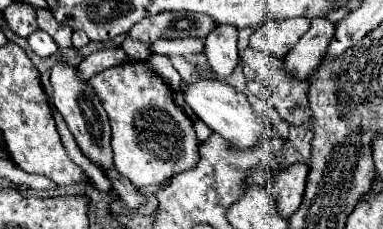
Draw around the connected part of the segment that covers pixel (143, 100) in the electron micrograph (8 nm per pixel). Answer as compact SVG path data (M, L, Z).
M128 59L94 75L90 85L110 117L116 171L128 177L136 187L164 183L198 163L200 143L192 119L188 119L188 115L176 105L170 85L150 73L146 61Z

